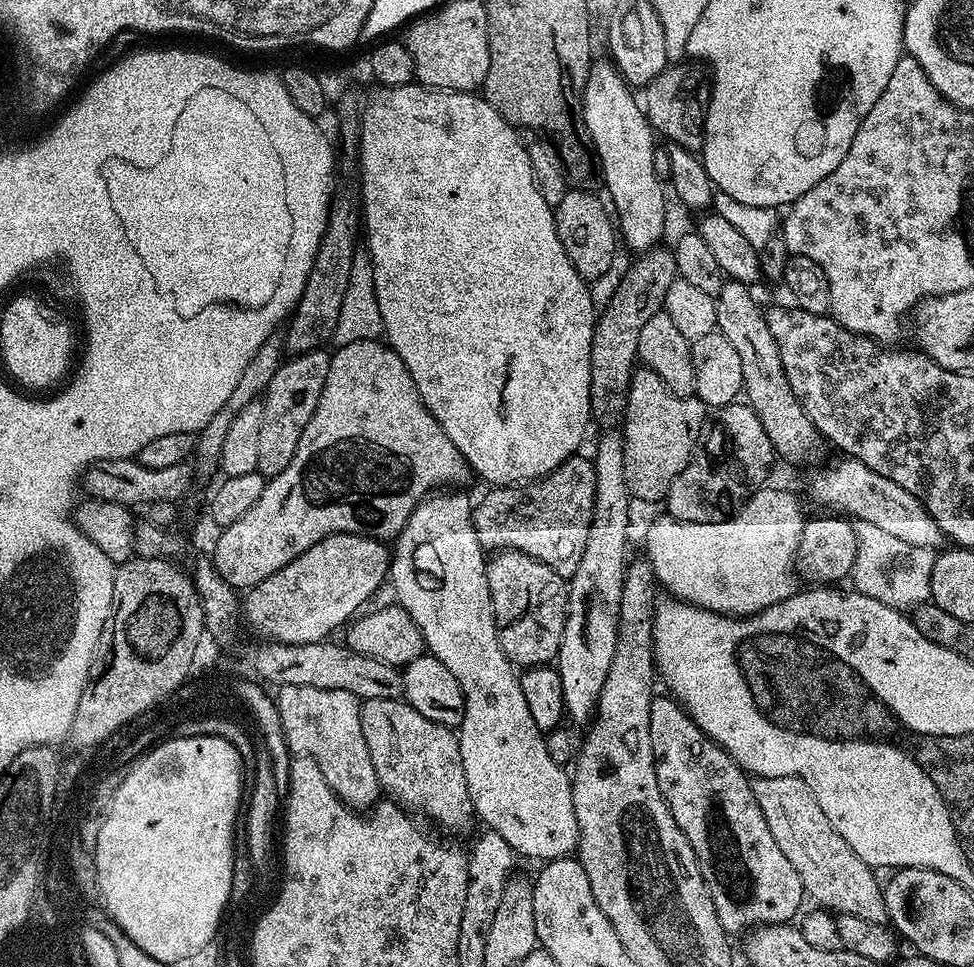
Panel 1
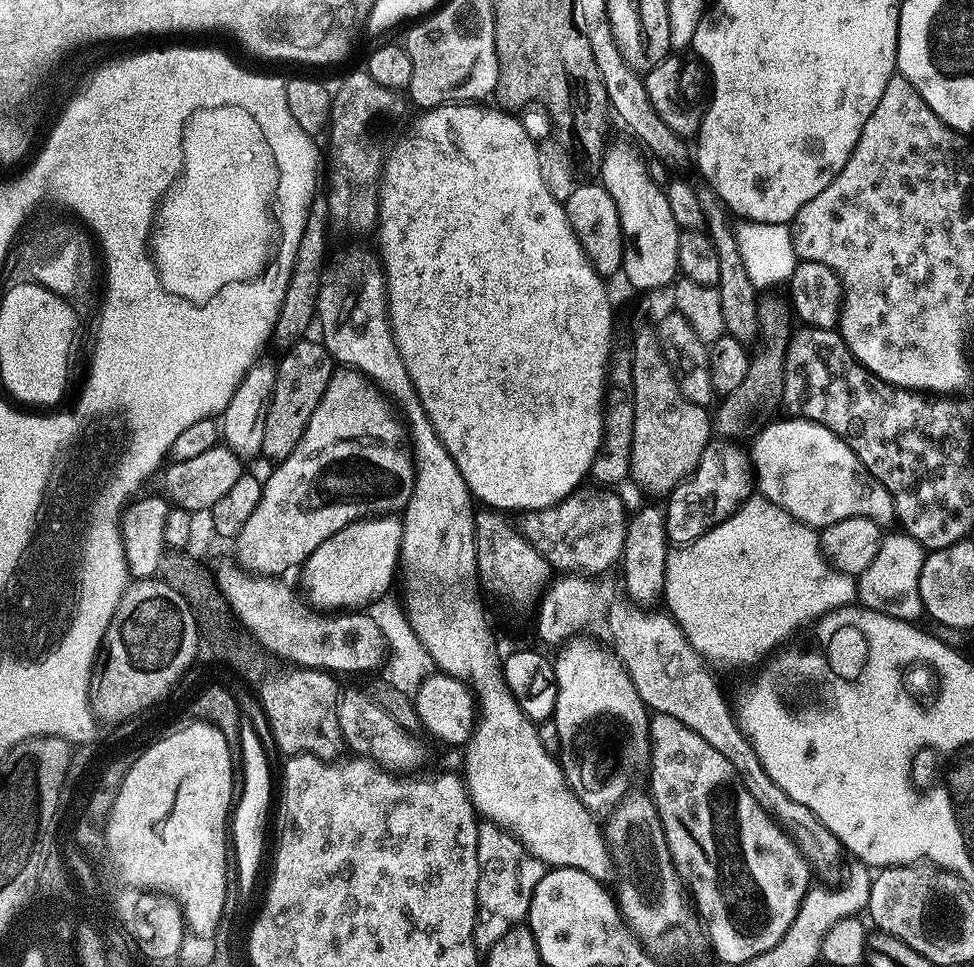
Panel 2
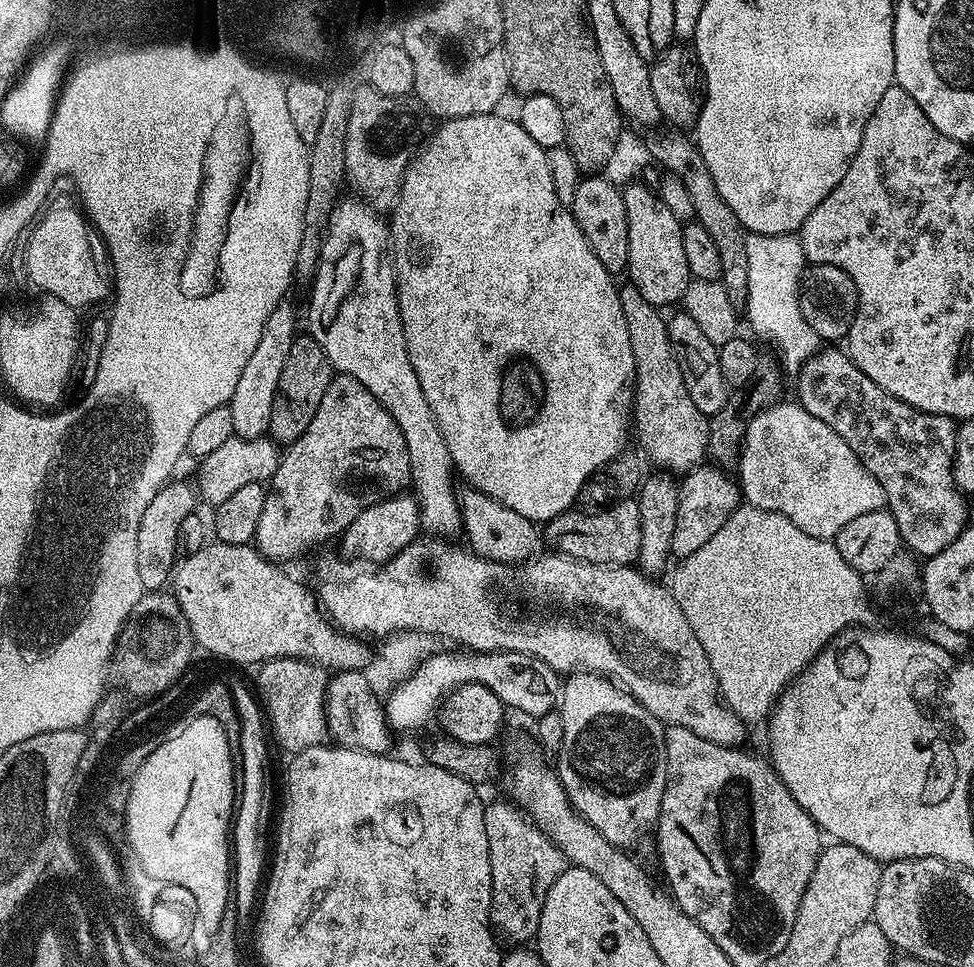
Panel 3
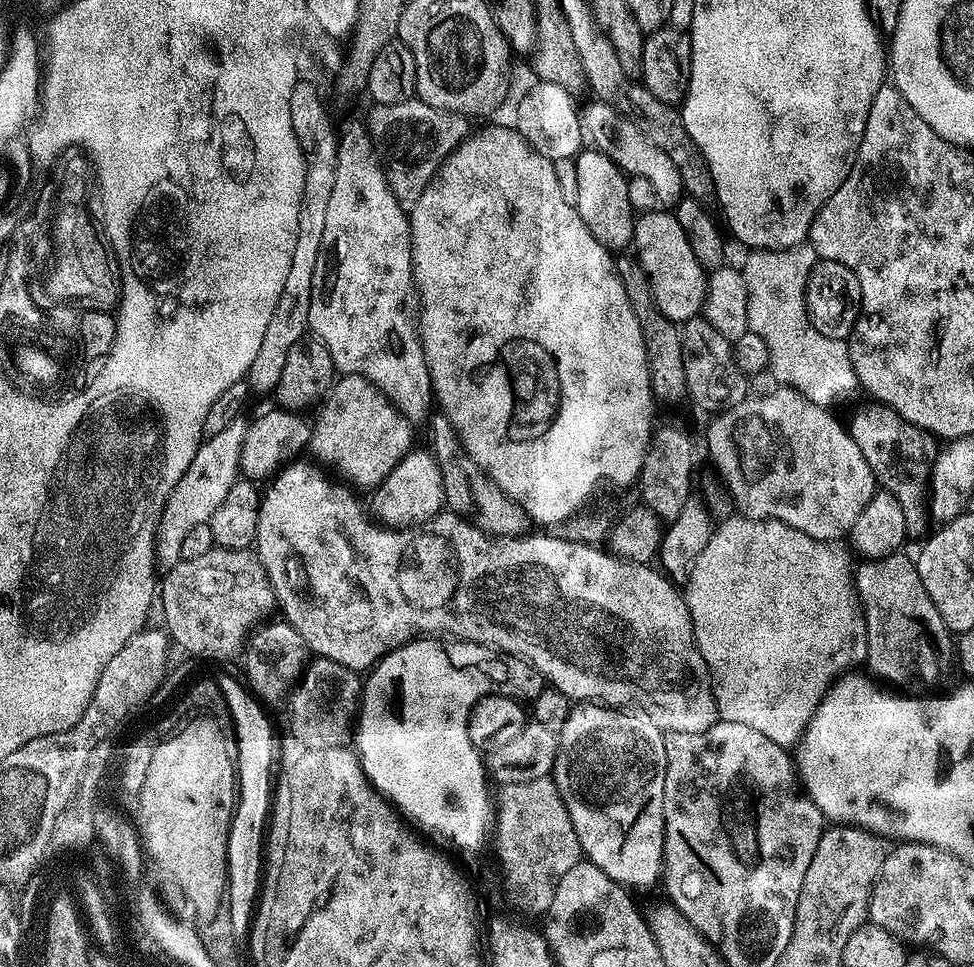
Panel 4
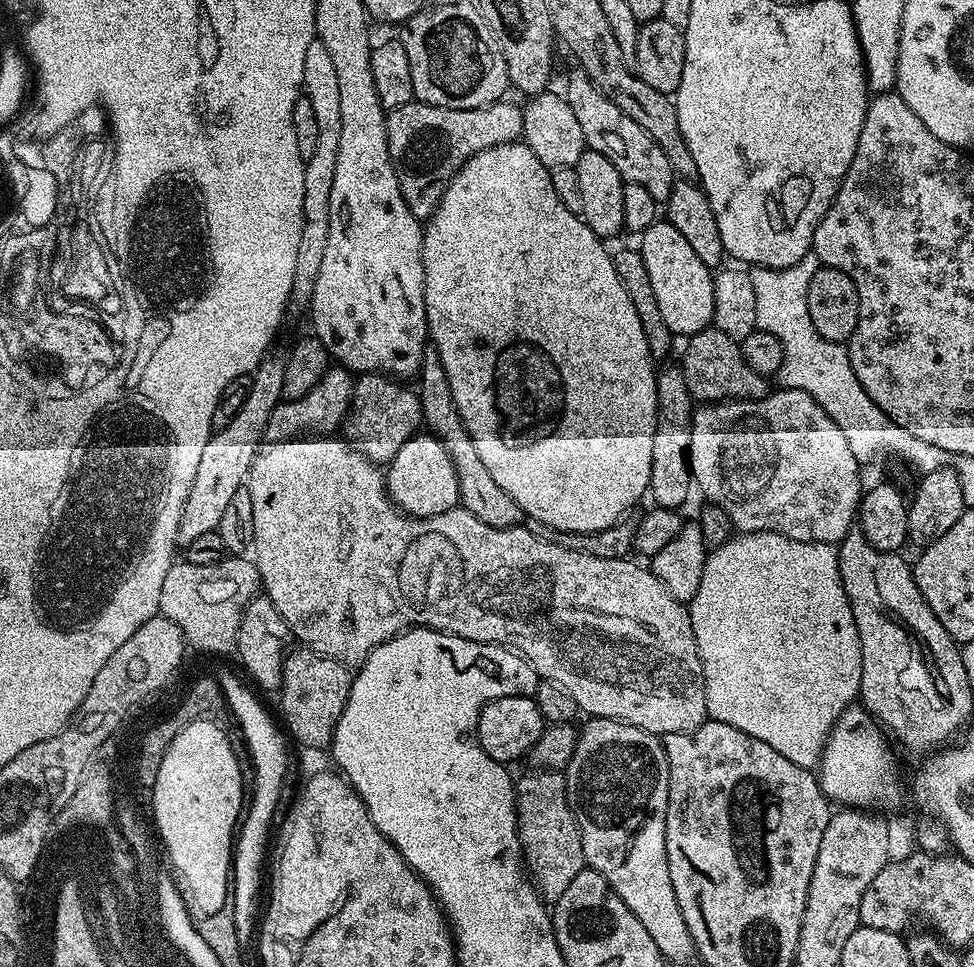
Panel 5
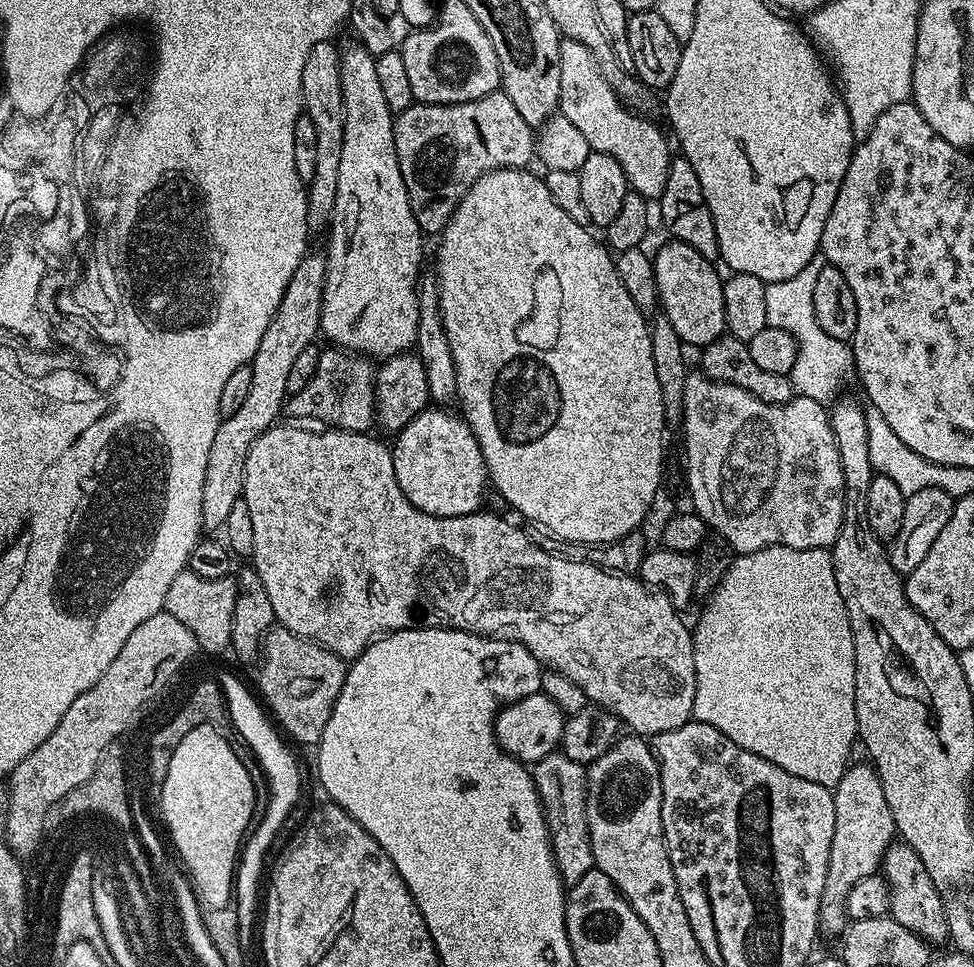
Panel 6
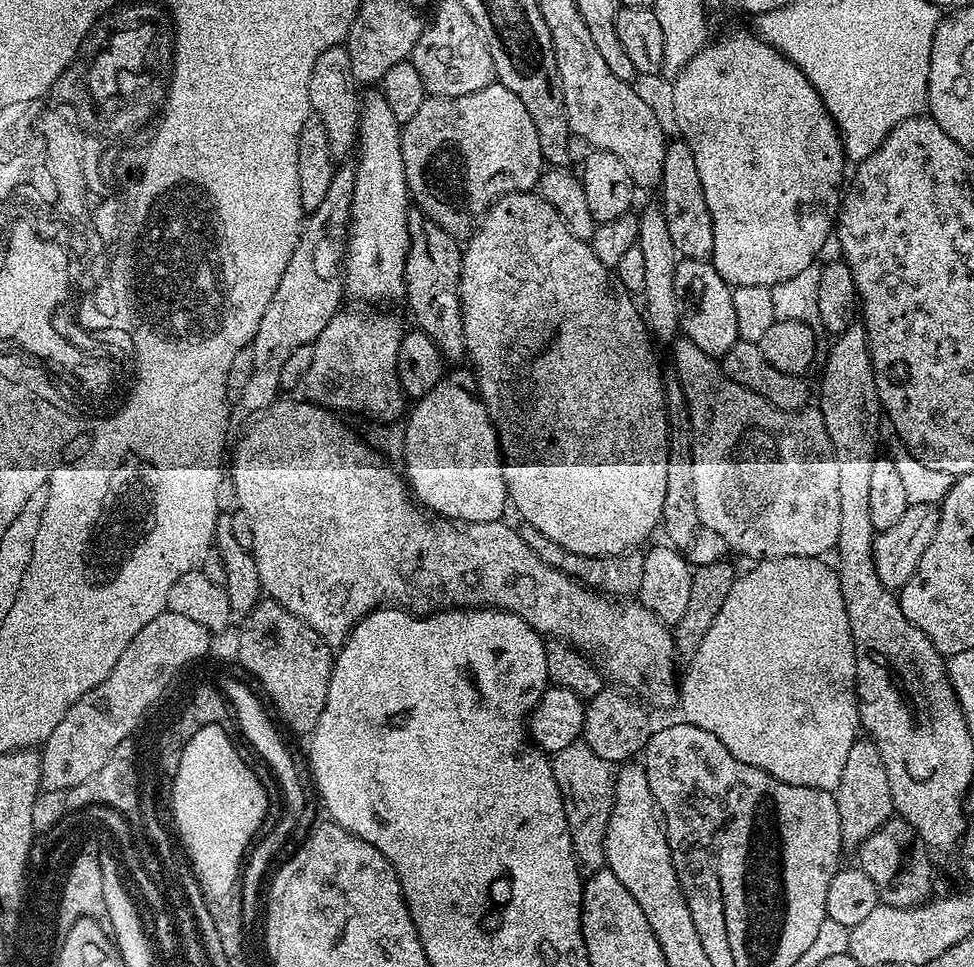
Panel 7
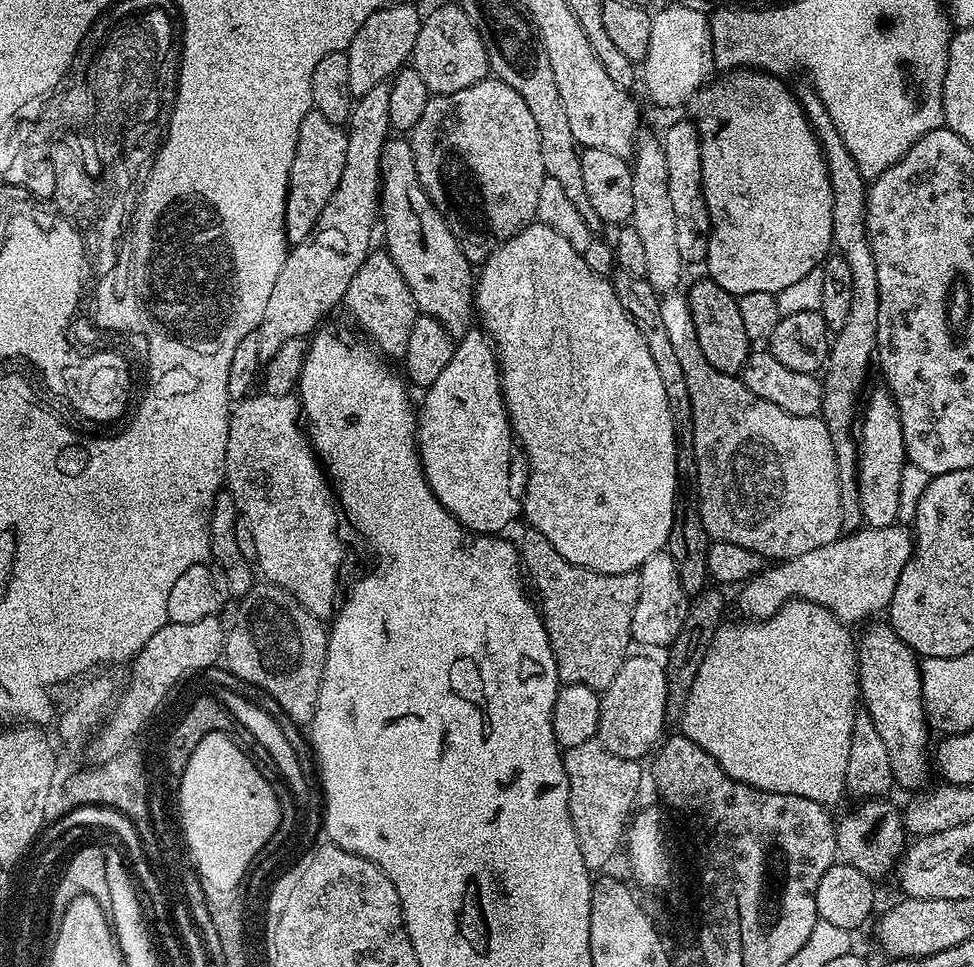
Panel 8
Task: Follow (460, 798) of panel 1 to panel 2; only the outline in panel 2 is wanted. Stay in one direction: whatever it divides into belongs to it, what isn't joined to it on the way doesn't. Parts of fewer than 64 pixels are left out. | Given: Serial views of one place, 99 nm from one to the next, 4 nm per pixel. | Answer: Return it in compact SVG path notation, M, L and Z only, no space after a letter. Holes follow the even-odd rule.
M345 691L340 697L338 711L345 741L356 751L353 753L367 754L385 769L395 770L400 774L411 773L408 772L411 768L416 768L423 762L423 754L416 752L415 738L382 705L375 704L366 693Z

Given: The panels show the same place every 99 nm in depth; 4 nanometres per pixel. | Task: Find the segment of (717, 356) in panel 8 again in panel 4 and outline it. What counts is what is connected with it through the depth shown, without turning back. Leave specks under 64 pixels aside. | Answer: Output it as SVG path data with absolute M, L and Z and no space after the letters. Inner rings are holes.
M653 210L639 213L635 221L636 228L632 231L634 255L642 270L646 270L646 278L650 282L658 310L662 310L662 314L674 322L701 315L707 284L706 270L698 258L694 258L694 250L690 250L690 242L682 226L678 226L678 218L668 210Z

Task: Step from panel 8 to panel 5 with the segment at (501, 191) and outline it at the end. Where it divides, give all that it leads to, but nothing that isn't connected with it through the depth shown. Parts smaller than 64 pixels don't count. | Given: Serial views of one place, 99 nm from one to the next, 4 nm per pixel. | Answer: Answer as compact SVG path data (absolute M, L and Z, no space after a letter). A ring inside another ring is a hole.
M413 102L391 109L386 116L388 153L406 206L417 220L427 221L440 205L456 171L474 154L490 146L510 144L523 137L523 111L509 102L488 104L484 108L447 108Z

